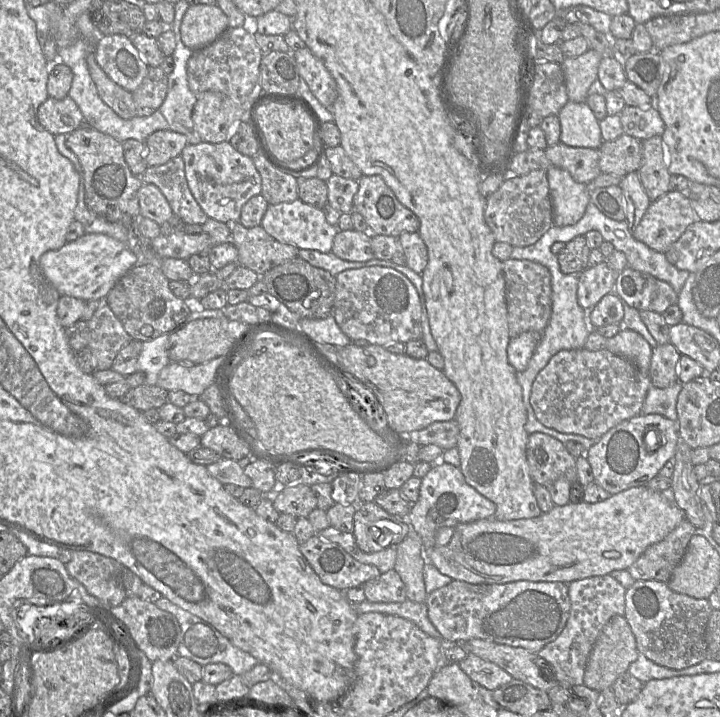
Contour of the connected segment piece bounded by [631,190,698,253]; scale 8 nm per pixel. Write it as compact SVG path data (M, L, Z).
M670 190L651 202L631 234L651 249L665 253L696 220L687 194Z

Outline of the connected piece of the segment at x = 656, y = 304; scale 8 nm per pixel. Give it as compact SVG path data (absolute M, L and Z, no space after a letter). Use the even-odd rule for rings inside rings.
M628 266L618 272L615 291L629 306L639 311L662 314L678 302L678 294L669 283Z

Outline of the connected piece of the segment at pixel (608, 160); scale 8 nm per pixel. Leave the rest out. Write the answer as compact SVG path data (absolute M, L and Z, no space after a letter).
M623 133L612 141L604 141L599 148L601 173L620 177L636 172L642 162L641 141Z

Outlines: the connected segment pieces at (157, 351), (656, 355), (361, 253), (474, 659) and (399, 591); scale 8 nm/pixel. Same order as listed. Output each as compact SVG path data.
M173 331L142 343L137 371L145 373L145 384L156 385L160 371L171 362L167 353L167 342L172 333Z
M669 343L661 344L652 350L649 376L653 386L667 388L678 380L678 364L681 353Z
M355 229L339 230L334 237L331 252L340 259L352 262L374 259L371 233Z
M469 653L459 662L460 668L475 682L488 690L508 683L513 677L493 662Z
M395 569L368 580L364 584L364 593L369 602L392 603L408 599L405 585Z

